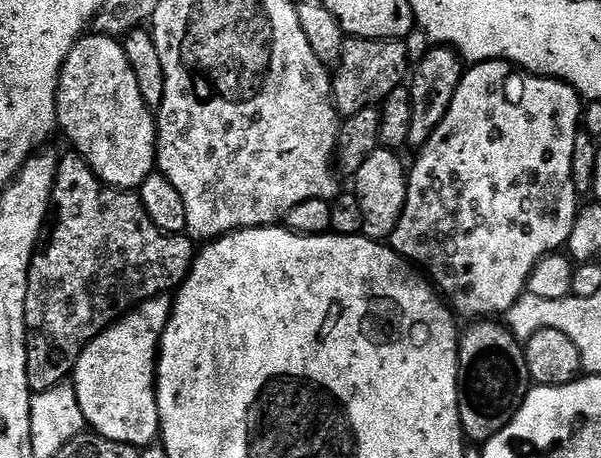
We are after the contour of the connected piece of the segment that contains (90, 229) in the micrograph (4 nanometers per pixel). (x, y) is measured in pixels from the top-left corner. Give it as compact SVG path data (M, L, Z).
M63 159L59 163L54 179L52 223L48 228L48 239L44 251L35 255L28 278L26 373L31 393L34 394L47 392L49 388L63 383L73 373L82 349L114 321L121 320L131 308L138 307L153 296L170 294L181 288L196 255L195 245L189 235L162 232L154 225L137 191L103 184L85 160L73 159Z

